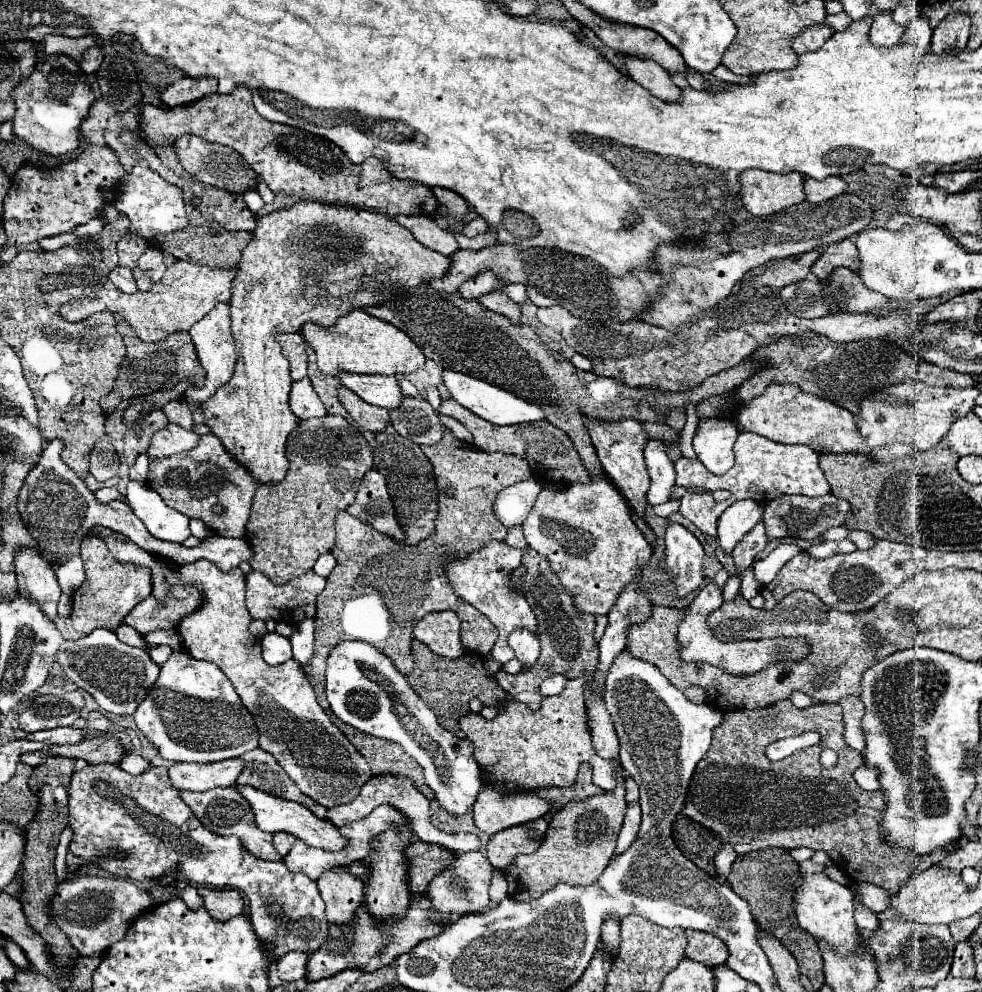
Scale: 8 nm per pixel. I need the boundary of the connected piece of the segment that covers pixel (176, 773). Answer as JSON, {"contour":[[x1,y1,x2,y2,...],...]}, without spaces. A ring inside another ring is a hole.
{"contour":[[240,757,218,763,174,763,174,767,170,767,170,779,178,789,208,791,236,785,242,769,244,761]]}

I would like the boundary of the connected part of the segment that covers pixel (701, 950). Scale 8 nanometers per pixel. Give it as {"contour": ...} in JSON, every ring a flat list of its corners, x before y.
{"contour":[[686,929,686,939,688,939,686,957,692,961,698,961,706,967,716,967,728,959,726,945,710,933]]}

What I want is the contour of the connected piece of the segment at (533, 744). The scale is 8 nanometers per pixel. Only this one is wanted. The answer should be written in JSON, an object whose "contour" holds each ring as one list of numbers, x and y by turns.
{"contour":[[572,679,566,681,564,689,560,695,554,697,544,697,540,709,532,711,520,701,514,699,504,699,500,701,500,713,494,719,484,719,482,715,468,713,466,717,460,719,460,729,464,731,466,739,472,741,474,747,474,759,480,765,480,769,486,773,486,785,494,787,498,793,510,793,510,791,536,791,536,789,546,789,546,787,570,787,576,781,580,763,590,763,594,767,594,785,600,789,614,789,614,767,610,761,602,759,596,755,590,739,590,731,586,727,586,707,584,707,584,697,582,697,582,687,584,679]]}

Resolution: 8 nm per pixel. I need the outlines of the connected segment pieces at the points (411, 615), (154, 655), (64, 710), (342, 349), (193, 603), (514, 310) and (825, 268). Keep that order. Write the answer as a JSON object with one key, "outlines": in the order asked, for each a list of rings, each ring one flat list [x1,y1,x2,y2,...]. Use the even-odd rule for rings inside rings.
{"outlines":[[[450,429,444,431,438,445,422,445,422,453,430,459,434,467,434,477,438,485,438,517,434,521,436,531,432,537,424,539,416,547,408,547,396,543,392,537,378,533,370,525,360,519,348,515,346,511,338,513,336,527,336,543,330,551,336,557,336,567,328,575,326,589,318,597,318,615,314,629,314,657,306,665,304,673,318,697,322,709,332,717,334,725,350,739,350,743,358,749,358,753,368,761,374,775,380,773,400,773,408,775,416,781,418,789,434,801,432,789,424,783,422,767,394,741,386,741,380,737,370,737,368,733,358,733,358,729,350,729,350,725,342,725,338,717,330,713,326,695,324,695,324,671,326,659,334,645,342,641,366,641,374,645,380,653,384,653,400,673,408,675,414,667,414,659,410,653,412,629,414,625,432,611,454,611,462,623,462,643,470,651,490,653,498,633,496,627,472,605,462,603,460,597,452,591,442,563,444,555,452,549,458,555,466,555,478,551,492,539,502,541,506,537,506,527,496,519,492,511,492,503,496,495,518,481,524,481,532,475,526,459,506,453,482,453,470,443,464,443,452,435],[446,487,454,487,456,495,448,497]],[[154,647,148,651,150,659,156,663,156,665,162,665,170,655,172,655,172,649,170,647]],[[72,691,72,693,66,693,62,697,56,697,56,695,38,695,32,699,32,703,20,713,18,717,18,727,26,733,33,733,41,730,50,730,56,727,69,727,80,717,81,708,85,704,85,700,80,691]],[[354,309,340,317,332,327,306,323,302,327,304,339,312,345,318,357,318,369,324,375,336,377,342,371,350,373,382,373,382,375,406,375,420,369,426,361,420,347,394,325,370,317,362,309]],[[174,585,164,603,154,597,146,597,136,605,130,615,124,619,126,625,134,627,138,633,150,633,158,629,174,629,182,617,190,615,202,605,202,593,186,585]],[[502,281,498,285,498,289,494,289,494,293,486,293,486,297,480,297,478,301,482,301,482,305,494,313,500,313,504,317,508,317,512,323,520,323,520,305,514,303,504,291,502,291]],[[846,239,846,241,840,241,838,245,828,245,826,251,820,255,820,259,812,265,812,273,818,279,828,279,836,267,848,267,856,271,858,265,860,265,860,259,858,259,856,245,852,239]]]}

